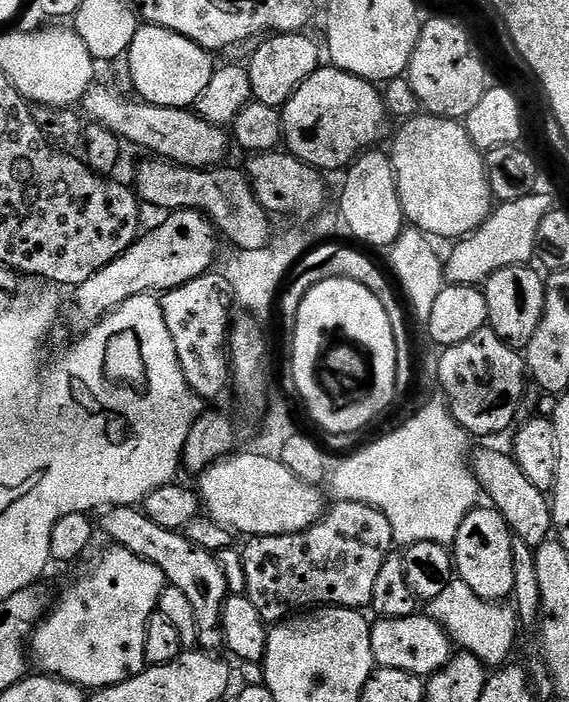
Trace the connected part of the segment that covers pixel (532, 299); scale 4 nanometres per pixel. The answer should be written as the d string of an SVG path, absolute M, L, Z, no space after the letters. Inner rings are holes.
M527 264L506 266L495 272L482 285L482 291L486 298L486 310L488 311L487 327L496 332L498 338L502 338L510 347L517 350L527 349L530 338L534 338L544 317L545 277L539 276L534 269L535 267Z

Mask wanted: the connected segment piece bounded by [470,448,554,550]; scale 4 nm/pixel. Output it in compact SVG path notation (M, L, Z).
M484 448L481 452L473 451L470 456L472 471L476 473L481 493L492 499L489 500L491 507L502 514L515 539L525 540L535 550L543 540L553 535L552 505L546 493L532 485L530 478L522 474L515 459L507 451L504 452L495 452L492 448Z

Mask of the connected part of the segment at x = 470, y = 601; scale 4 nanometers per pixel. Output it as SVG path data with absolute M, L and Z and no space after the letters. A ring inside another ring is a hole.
M454 578L437 598L427 601L426 614L447 630L459 649L474 654L488 668L505 665L520 631L519 615L511 605L478 598L459 578Z

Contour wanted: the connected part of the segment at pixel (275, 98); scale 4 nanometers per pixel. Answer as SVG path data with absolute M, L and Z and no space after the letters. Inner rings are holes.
M285 32L272 34L264 39L262 46L246 61L246 71L249 74L252 87L251 99L257 104L265 104L280 110L289 98L316 73L322 64L322 48L310 37L300 32ZM321 56L321 60L320 60Z

